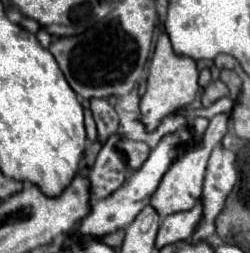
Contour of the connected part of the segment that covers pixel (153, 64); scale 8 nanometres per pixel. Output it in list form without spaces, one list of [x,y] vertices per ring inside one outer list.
[[[162,32],[160,40],[156,42],[154,56],[150,60],[146,94],[140,98],[140,122],[144,124],[146,132],[154,132],[160,126],[162,118],[186,108],[196,98],[199,88],[196,62],[188,56],[174,54],[168,36]]]

